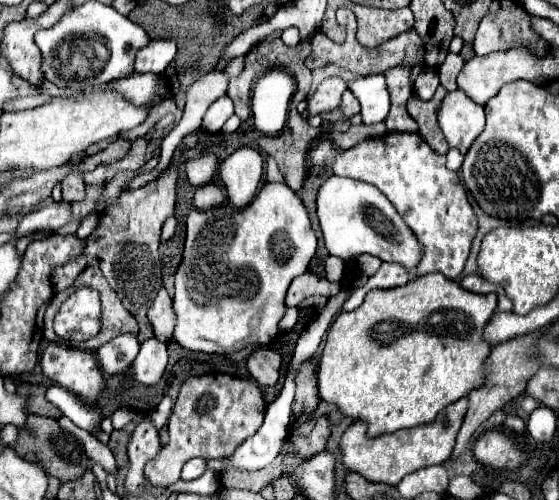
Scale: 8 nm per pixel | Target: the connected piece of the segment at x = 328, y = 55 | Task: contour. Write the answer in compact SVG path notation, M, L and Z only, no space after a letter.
M349 24L349 30L347 30L347 38L343 44L335 44L331 42L329 36L325 36L323 32L317 32L313 38L311 38L311 46L313 46L313 52L309 54L307 58L307 68L321 68L321 66L327 66L327 64L337 64L345 70L351 70L355 74L361 74L361 76L367 76L367 74L383 74L387 68L393 68L393 66L399 66L399 64L405 64L405 66L415 66L423 60L423 54L425 54L425 48L423 48L423 42L419 38L419 34L415 30L407 30L387 42L383 42L381 46L369 50L369 48L363 48L357 40L355 40L355 24Z

